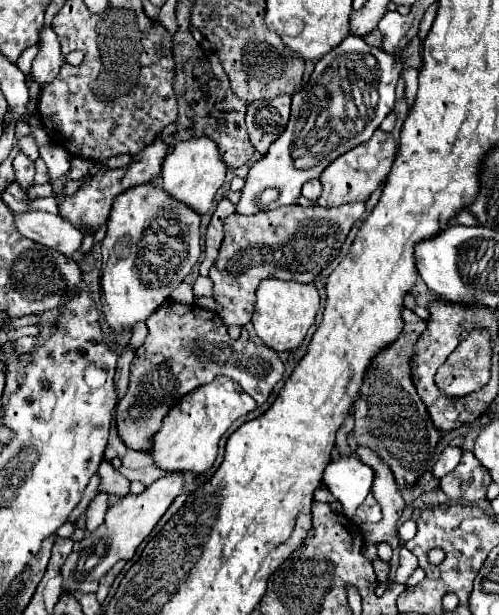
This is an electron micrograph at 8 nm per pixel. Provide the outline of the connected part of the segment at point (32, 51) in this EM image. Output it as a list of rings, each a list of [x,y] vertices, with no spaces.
[[[31,45],[31,47],[27,47],[27,51],[23,51],[23,55],[19,57],[17,67],[19,67],[25,75],[31,71],[31,63],[33,63],[33,59],[35,59],[37,53],[39,53],[39,45]]]

